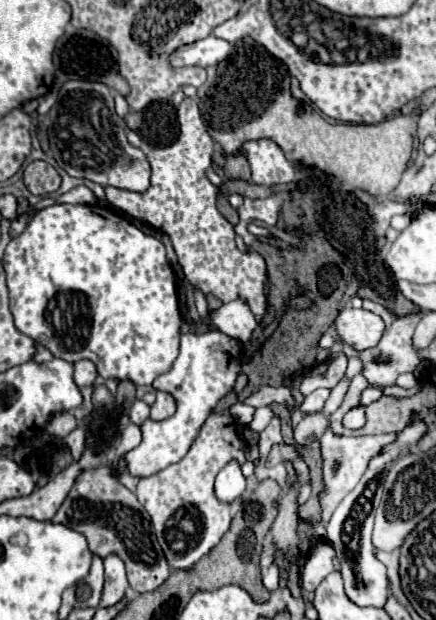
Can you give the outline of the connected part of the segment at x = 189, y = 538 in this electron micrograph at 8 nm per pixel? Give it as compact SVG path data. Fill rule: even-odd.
M212 413L186 457L150 477L140 477L136 497L148 511L156 537L172 569L190 569L198 563L230 527L230 505L216 501L214 479L230 461L246 461L246 443L240 439L232 413Z

